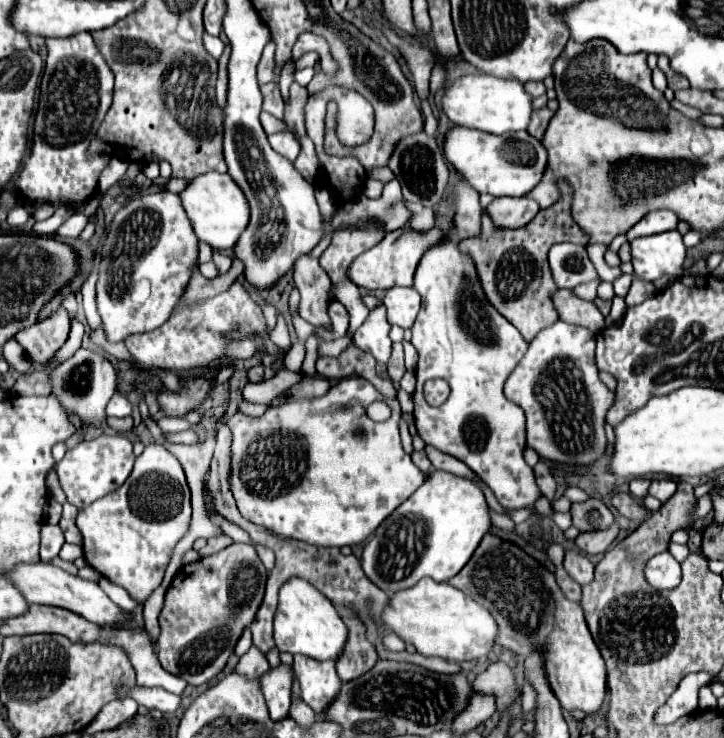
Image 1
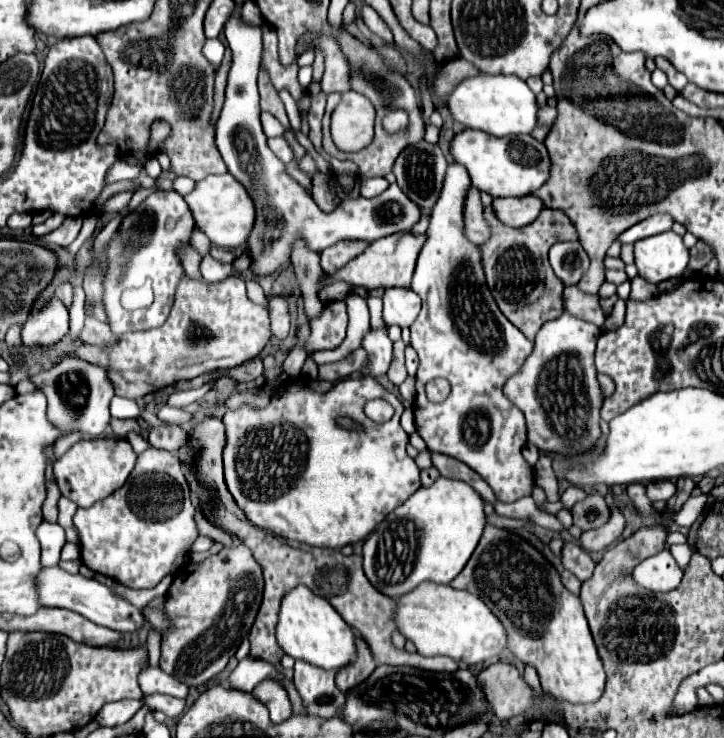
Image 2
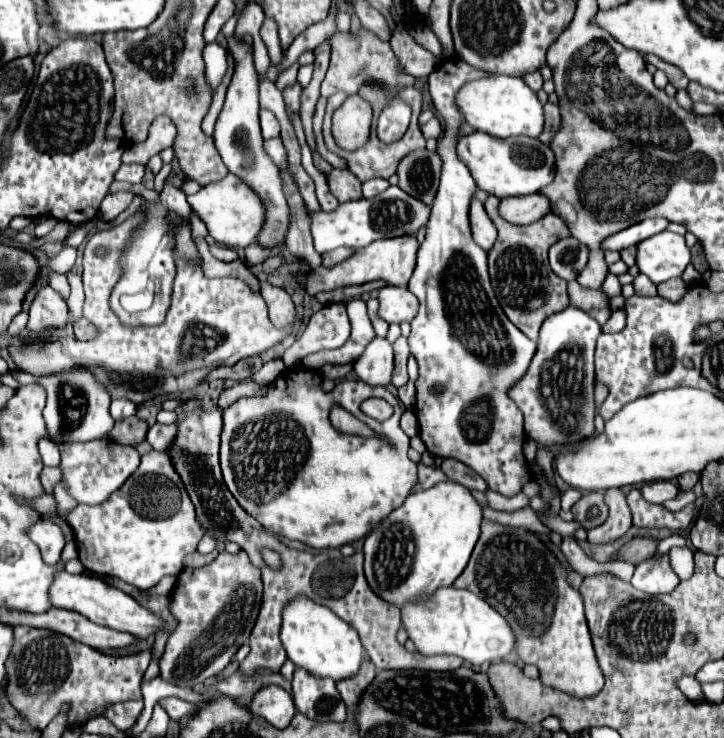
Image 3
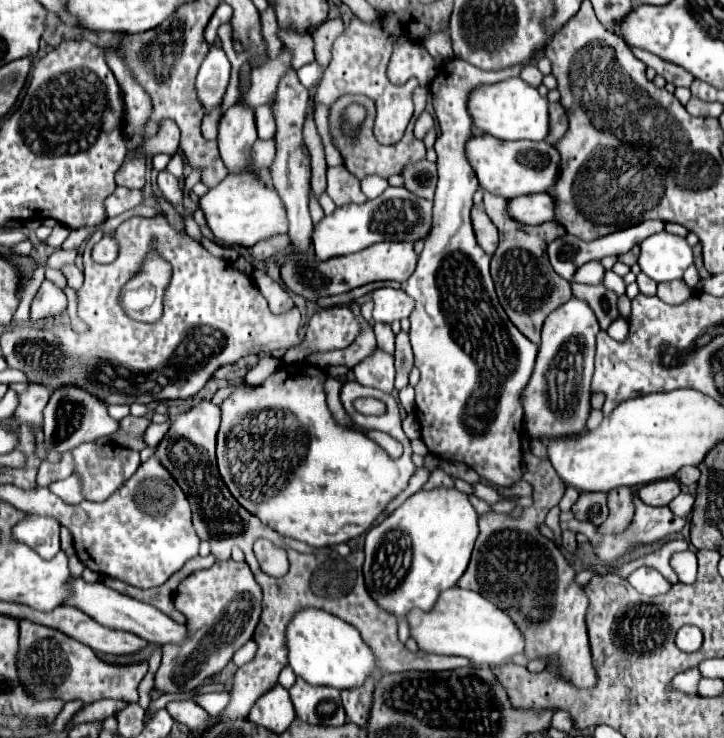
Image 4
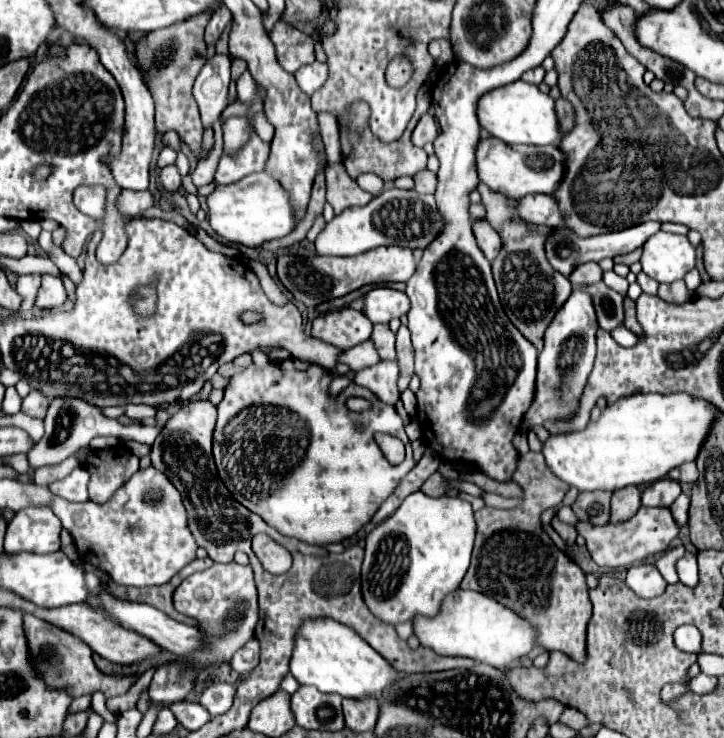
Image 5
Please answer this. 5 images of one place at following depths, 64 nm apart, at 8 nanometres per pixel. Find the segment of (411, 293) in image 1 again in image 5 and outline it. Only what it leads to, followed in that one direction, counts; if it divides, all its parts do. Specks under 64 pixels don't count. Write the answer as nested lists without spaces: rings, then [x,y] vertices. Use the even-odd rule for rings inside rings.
[[[374,288],[364,296],[362,312],[372,324],[388,324],[392,318],[400,318],[410,310],[410,300],[404,292],[392,288]]]

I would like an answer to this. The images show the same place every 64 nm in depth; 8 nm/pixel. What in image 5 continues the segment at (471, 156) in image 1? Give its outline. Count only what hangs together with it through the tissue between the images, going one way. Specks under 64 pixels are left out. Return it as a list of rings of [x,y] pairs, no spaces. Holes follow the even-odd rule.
[[[486,138],[478,144],[478,176],[490,190],[520,200],[526,194],[554,194],[564,176],[564,154],[556,146],[516,146],[498,138]]]

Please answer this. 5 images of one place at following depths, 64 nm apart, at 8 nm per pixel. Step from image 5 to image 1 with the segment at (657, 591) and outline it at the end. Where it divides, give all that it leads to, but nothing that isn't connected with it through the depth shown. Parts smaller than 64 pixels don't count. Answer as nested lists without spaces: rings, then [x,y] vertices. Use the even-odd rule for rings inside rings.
[[[666,550],[646,562],[644,578],[652,588],[658,590],[670,590],[678,586],[678,580],[682,576],[680,564],[674,560],[674,556]]]

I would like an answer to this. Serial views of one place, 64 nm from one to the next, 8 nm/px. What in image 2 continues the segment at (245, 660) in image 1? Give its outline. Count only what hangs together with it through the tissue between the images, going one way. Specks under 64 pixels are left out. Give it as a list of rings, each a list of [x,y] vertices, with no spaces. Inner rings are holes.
[[[244,658],[242,662],[238,662],[238,666],[234,668],[234,672],[230,674],[228,678],[228,686],[234,688],[234,690],[242,690],[242,692],[252,692],[256,688],[256,684],[264,682],[264,680],[280,680],[292,700],[292,706],[294,706],[294,714],[306,714],[302,710],[302,702],[298,698],[298,692],[292,684],[292,680],[276,670],[270,662],[264,662],[264,660],[252,660],[252,658]]]

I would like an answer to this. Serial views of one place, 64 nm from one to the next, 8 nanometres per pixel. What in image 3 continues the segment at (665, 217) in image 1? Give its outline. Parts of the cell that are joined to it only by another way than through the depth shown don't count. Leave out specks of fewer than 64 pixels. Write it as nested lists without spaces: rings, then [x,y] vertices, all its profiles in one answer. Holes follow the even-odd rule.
[[[648,218],[648,220],[642,220],[618,234],[612,234],[608,236],[604,242],[602,242],[602,248],[606,250],[624,250],[628,246],[634,246],[642,240],[646,240],[648,236],[654,236],[662,230],[666,230],[668,226],[668,220],[666,218]]]

